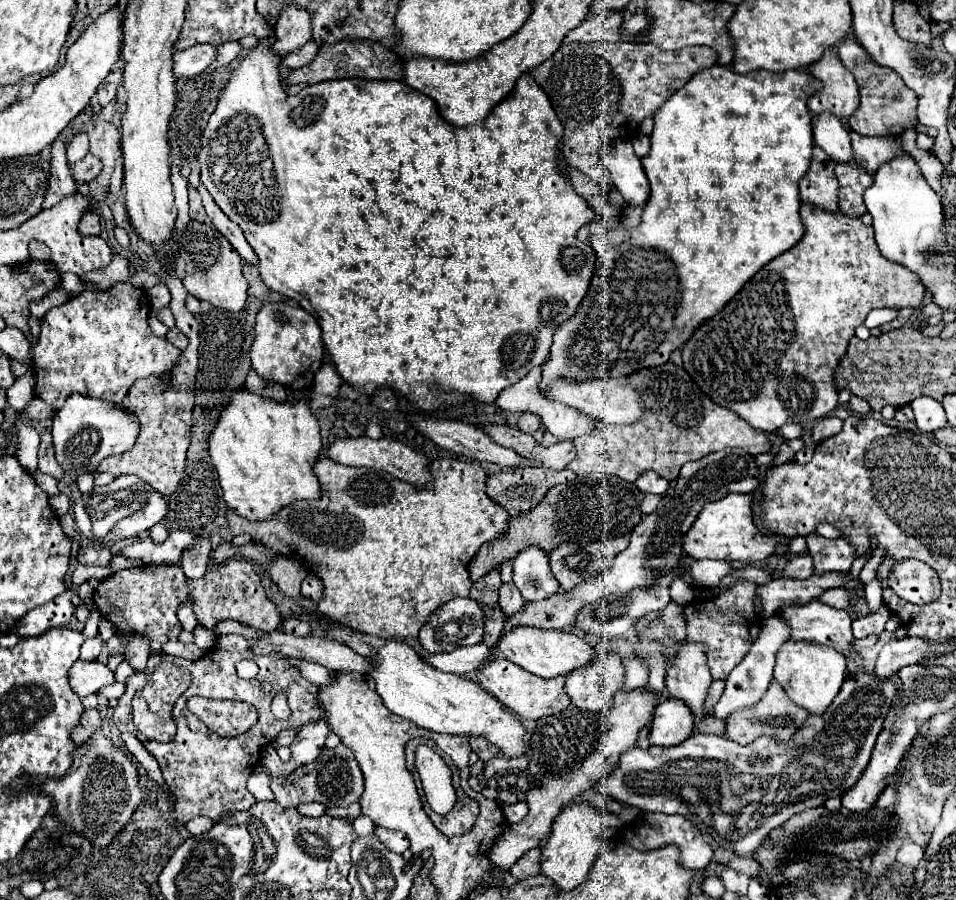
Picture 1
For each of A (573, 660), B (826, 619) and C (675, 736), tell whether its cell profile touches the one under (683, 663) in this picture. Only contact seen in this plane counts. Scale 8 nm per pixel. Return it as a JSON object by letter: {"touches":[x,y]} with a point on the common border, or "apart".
{"A":"apart","B":"apart","C":{"touches":[684,704]}}

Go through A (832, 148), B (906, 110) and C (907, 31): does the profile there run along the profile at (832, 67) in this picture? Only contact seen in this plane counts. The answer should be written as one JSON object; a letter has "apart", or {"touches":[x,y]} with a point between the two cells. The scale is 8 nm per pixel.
{"A":{"touches":[830,114]},"B":{"touches":[855,81]},"C":"apart"}

